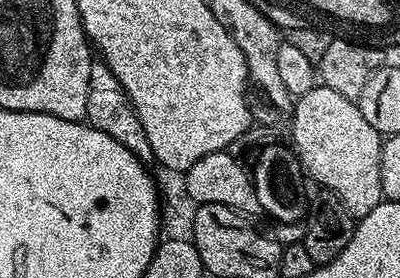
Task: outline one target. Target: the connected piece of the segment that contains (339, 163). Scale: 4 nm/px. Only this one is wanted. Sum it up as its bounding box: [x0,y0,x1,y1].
[289,86,384,218]

